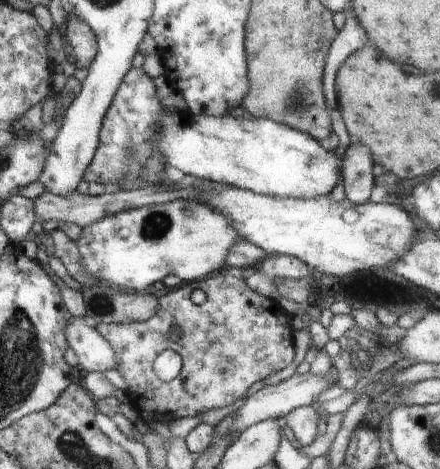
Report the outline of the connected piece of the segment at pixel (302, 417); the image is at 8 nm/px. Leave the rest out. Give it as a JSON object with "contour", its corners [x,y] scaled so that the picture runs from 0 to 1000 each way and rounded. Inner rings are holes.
{"contour":[[[682,866],[666,872],[650,885],[650,902],[668,932],[691,953],[714,945],[723,925],[723,906],[727,904],[727,878],[709,866]]]}

